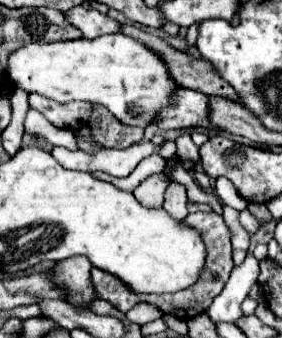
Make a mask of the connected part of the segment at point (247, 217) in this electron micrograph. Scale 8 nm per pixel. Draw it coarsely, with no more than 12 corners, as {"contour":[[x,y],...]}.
{"contour":[[247,209],[240,211],[239,223],[249,235],[259,231],[259,223]]}

